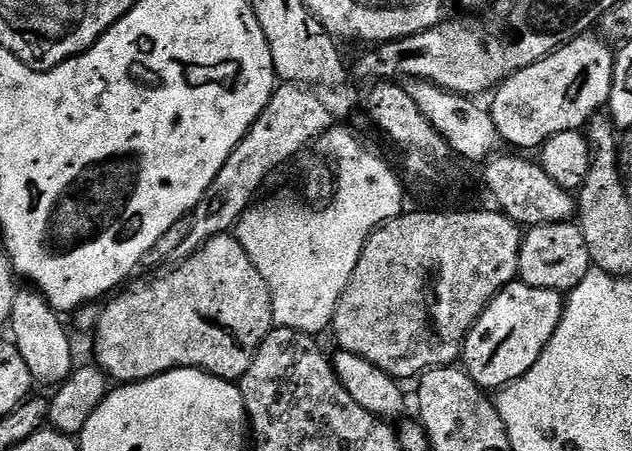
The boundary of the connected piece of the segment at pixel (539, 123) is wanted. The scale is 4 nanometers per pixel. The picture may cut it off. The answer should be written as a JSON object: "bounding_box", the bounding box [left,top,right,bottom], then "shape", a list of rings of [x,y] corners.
{"bounding_box":[490,32,613,152],"shape":[[[589,32],[505,78],[491,95],[490,105],[501,143],[509,142],[520,152],[536,152],[558,133],[583,131],[607,107],[613,61],[613,47],[603,37]]]}

